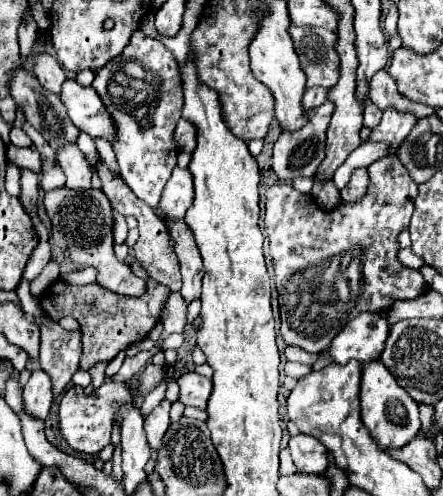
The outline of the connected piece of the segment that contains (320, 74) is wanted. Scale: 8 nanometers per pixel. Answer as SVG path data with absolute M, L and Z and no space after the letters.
M290 25L290 35L306 73L306 87L336 85L338 55L334 53L334 33L326 29Z

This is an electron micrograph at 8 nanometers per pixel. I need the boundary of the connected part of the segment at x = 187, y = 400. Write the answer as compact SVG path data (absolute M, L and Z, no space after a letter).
M188 371L178 377L178 387L180 387L178 401L182 401L184 405L204 409L212 391L212 381L194 371Z

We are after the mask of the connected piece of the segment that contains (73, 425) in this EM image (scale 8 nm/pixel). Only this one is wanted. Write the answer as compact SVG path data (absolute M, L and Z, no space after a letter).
M104 381L98 389L94 389L92 395L84 395L82 387L72 385L60 401L60 433L66 439L66 443L76 451L96 453L102 451L106 445L110 445L110 433L112 433L112 413L114 409L132 399L132 391L126 383L116 381Z

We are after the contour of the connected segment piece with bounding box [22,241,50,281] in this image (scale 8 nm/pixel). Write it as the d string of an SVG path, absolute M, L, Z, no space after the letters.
M40 241L28 259L28 265L26 265L22 275L23 278L25 277L28 281L36 279L48 261L50 261L50 245L46 241Z

